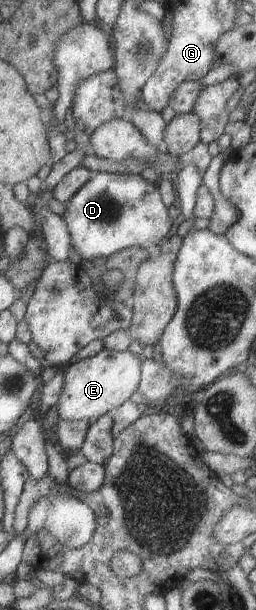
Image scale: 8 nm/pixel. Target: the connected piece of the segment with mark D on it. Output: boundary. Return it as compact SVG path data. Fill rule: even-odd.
M98 172L66 204L63 217L69 224L76 251L91 261L133 247L151 249L162 244L178 224L173 222L160 185L151 183L143 174L115 172Z

